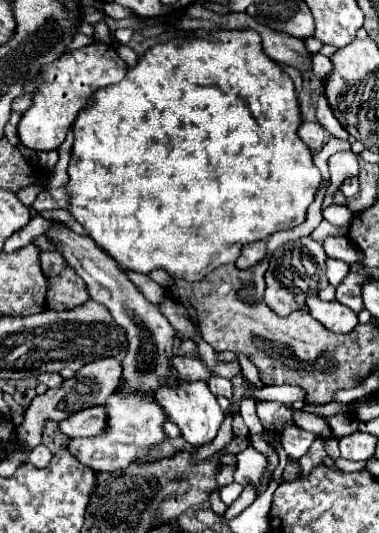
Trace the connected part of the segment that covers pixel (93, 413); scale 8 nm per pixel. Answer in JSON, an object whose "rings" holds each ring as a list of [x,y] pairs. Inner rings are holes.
{"rings":[[[103,407],[83,409],[71,415],[69,419],[61,421],[59,429],[67,437],[97,437],[99,433],[103,433],[103,429],[107,429],[107,411]]]}

